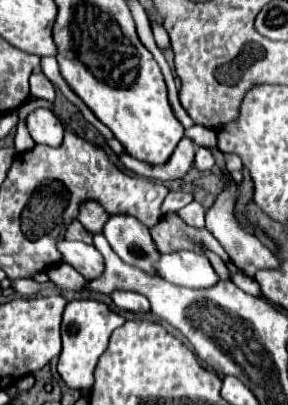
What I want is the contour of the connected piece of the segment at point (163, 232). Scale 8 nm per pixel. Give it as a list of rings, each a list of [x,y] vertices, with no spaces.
[[[177,212],[165,214],[159,224],[151,228],[153,240],[157,240],[157,246],[161,248],[163,254],[169,252],[179,252],[179,250],[193,250],[205,254],[203,248],[209,248],[215,252],[223,262],[231,262],[229,254],[225,248],[217,242],[217,238],[203,226],[203,228],[193,228],[185,224]]]

